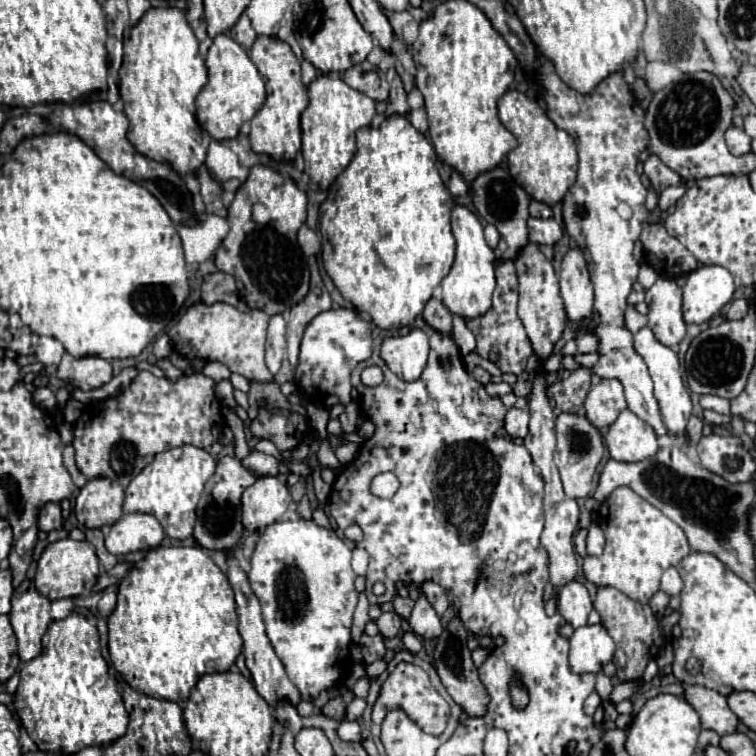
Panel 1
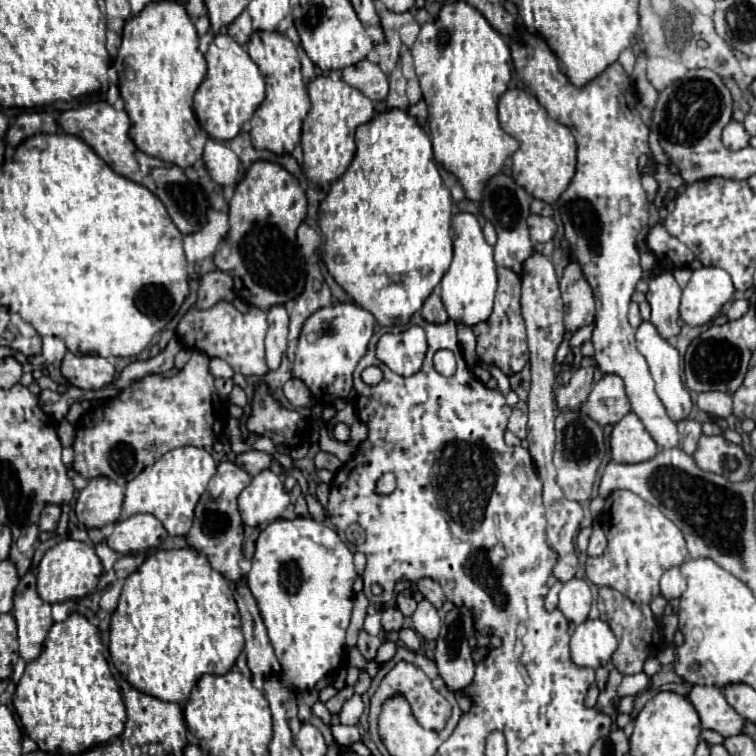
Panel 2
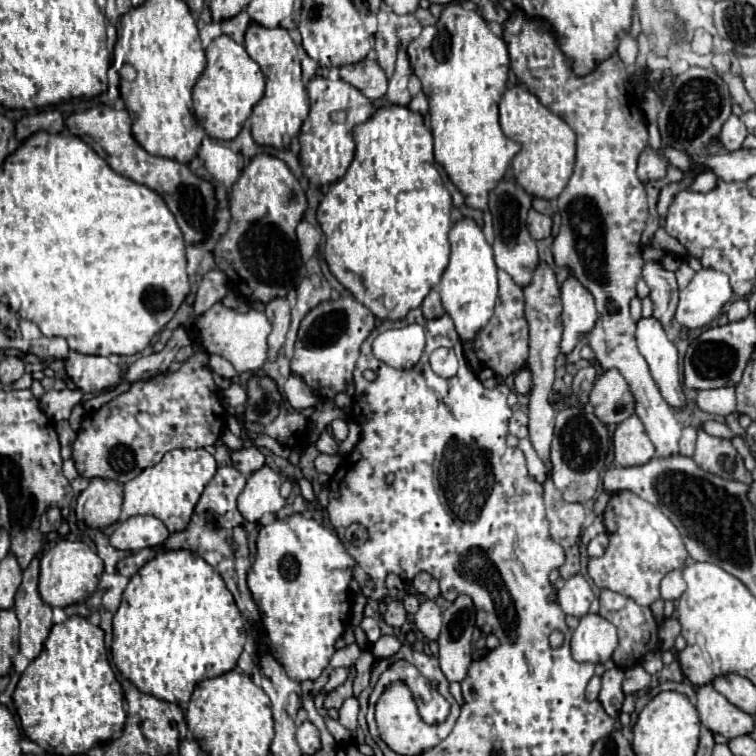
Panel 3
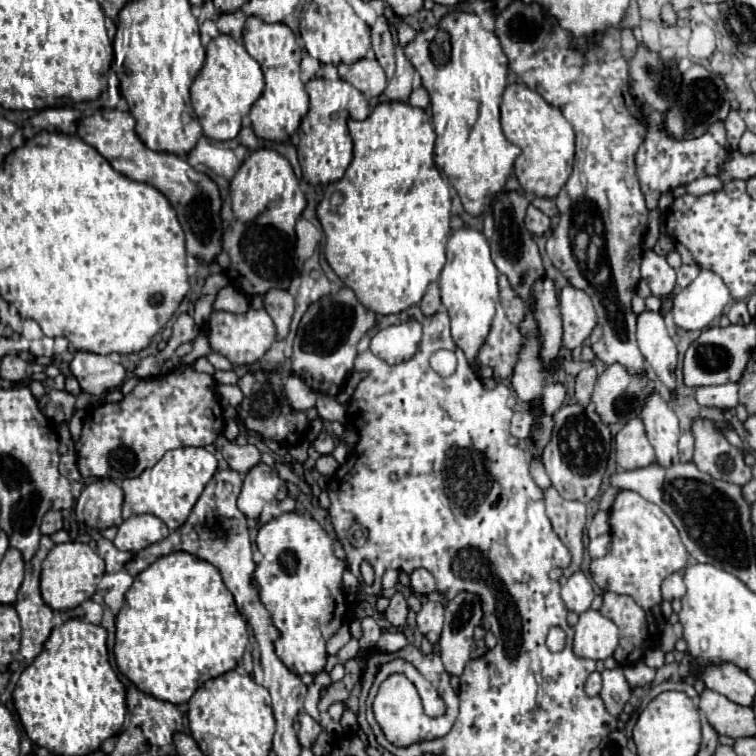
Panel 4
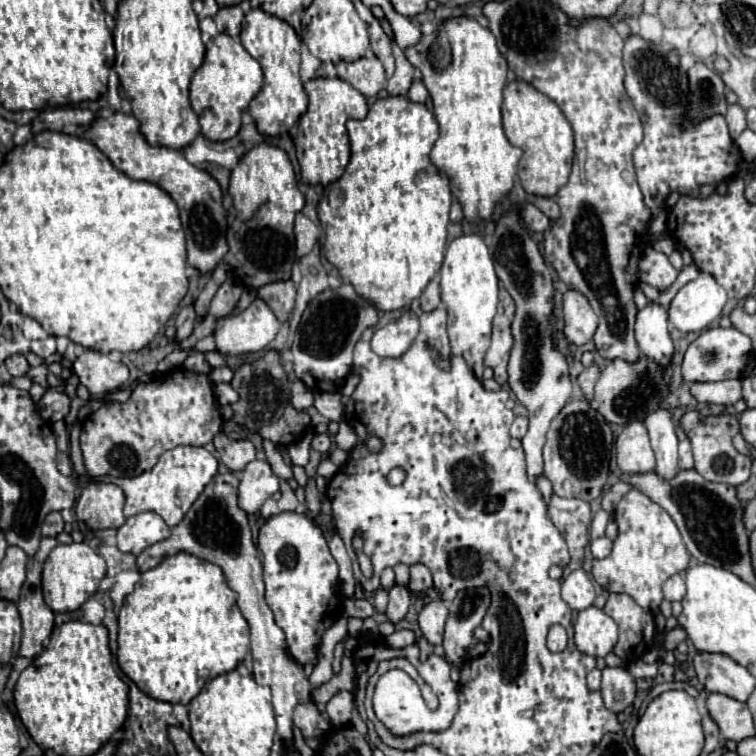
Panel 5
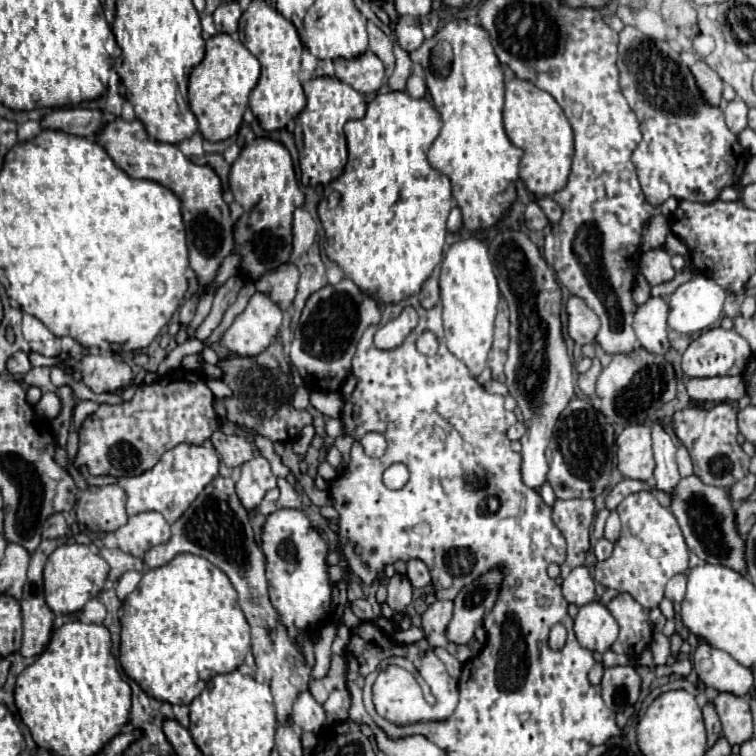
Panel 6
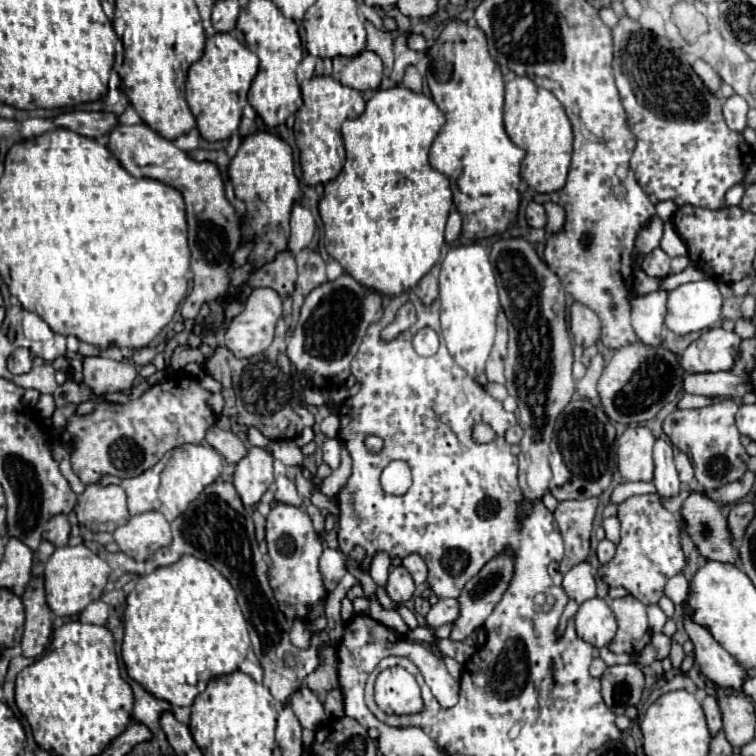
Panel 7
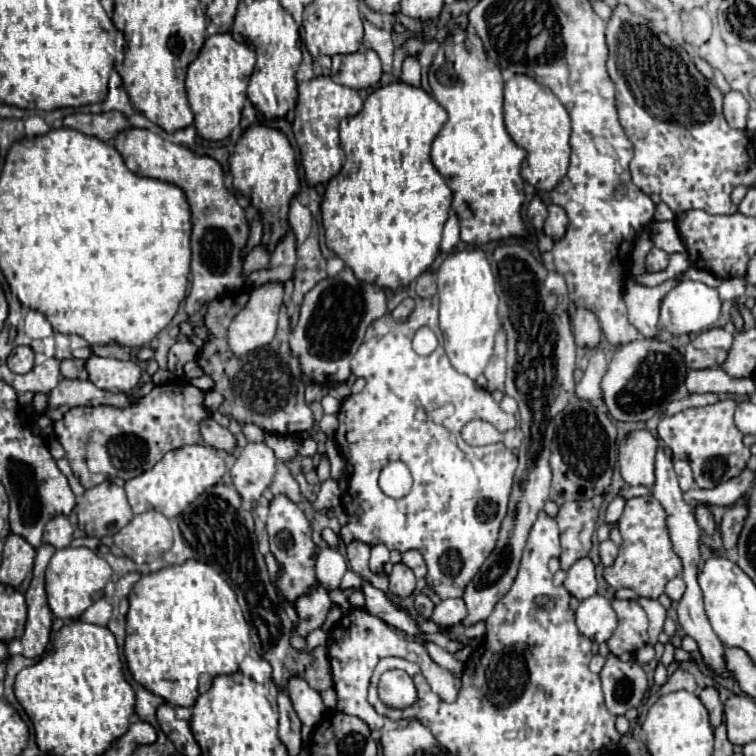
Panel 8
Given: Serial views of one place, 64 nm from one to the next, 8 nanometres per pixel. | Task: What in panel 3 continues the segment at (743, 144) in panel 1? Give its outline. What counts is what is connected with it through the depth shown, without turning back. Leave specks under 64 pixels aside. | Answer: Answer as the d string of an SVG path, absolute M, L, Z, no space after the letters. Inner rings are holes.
M730 116L726 120L726 124L722 126L722 134L720 134L720 142L726 150L738 150L742 148L744 138L748 136L748 130L744 126L744 122L738 116Z

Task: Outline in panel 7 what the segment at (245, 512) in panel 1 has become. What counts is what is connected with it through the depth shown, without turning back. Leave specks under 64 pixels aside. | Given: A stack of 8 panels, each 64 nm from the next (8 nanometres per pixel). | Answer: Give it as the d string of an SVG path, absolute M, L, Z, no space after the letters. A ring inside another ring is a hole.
M252 446L248 454L236 464L234 488L240 494L244 506L256 506L262 494L274 484L272 462L274 458L266 450Z

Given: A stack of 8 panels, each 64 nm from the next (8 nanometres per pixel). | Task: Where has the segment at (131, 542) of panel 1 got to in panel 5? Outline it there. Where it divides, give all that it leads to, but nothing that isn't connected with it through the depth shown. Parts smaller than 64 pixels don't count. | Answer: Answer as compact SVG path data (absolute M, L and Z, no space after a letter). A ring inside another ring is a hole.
M142 512L126 518L124 526L118 528L118 548L122 552L140 554L146 546L156 544L170 536L168 524L154 512Z

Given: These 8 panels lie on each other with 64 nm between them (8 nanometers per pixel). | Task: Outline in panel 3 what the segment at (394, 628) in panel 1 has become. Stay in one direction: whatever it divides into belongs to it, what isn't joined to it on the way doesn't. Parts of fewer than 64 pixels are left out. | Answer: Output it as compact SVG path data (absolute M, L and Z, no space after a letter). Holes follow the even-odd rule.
M390 602L388 604L388 610L384 614L384 622L392 628L400 628L406 622L406 612L404 612L402 602Z

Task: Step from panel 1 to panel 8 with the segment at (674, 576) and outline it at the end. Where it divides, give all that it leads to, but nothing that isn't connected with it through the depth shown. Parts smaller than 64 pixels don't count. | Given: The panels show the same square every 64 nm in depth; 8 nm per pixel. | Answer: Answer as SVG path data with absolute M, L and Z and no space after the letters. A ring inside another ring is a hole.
M672 578L672 580L666 584L666 596L668 596L672 602L680 602L684 590L686 590L686 584L682 582L682 578Z

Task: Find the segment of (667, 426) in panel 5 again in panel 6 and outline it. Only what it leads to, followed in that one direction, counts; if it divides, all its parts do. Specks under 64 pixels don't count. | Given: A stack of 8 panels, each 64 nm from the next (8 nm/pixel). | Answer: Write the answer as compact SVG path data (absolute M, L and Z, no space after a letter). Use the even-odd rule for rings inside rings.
M656 420L650 426L650 430L652 430L652 448L656 458L656 470L654 470L656 488L670 492L680 480L676 466L676 440L660 420Z

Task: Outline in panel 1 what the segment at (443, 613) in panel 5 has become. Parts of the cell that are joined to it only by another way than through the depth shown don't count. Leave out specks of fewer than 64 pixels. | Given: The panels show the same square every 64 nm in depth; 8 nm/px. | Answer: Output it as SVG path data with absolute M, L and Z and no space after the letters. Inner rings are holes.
M421 584L418 585L418 591L420 592L420 597L416 600L414 604L414 610L408 618L408 624L412 628L412 632L420 638L436 638L442 634L442 624L440 624L440 618L436 616L434 608L430 606L430 602L426 600L421 588Z

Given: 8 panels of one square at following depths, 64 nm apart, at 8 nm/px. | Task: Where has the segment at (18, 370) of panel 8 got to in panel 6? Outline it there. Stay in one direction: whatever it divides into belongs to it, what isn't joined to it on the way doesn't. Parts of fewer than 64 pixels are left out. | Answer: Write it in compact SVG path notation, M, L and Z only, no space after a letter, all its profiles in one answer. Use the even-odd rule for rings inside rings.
M16 352L16 354L12 354L12 356L8 358L6 368L8 368L10 374L14 374L16 378L22 378L32 366L30 366L30 362L28 362L28 354L24 354L24 352Z

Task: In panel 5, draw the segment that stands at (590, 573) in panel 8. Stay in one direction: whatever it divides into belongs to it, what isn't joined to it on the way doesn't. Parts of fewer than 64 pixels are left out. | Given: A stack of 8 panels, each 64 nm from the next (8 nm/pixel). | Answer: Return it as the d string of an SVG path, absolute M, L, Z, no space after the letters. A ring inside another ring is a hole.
M580 568L574 570L564 582L562 582L562 600L572 608L572 610L586 610L592 606L596 598L594 584L590 576Z

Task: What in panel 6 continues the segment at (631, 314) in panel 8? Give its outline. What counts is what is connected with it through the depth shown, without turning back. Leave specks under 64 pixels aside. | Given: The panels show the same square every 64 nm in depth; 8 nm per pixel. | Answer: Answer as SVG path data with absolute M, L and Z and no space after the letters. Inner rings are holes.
M648 298L646 304L638 306L634 314L634 332L644 350L650 354L666 354L668 342L668 304L664 298Z

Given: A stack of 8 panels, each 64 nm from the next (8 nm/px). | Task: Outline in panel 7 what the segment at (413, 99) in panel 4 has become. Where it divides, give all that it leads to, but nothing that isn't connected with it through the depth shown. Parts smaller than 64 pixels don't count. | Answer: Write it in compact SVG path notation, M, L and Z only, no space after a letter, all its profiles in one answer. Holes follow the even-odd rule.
M410 66L410 68L406 70L406 76L404 76L404 80L402 80L402 86L408 88L408 90L414 90L416 94L422 92L422 76L416 72L414 66Z

